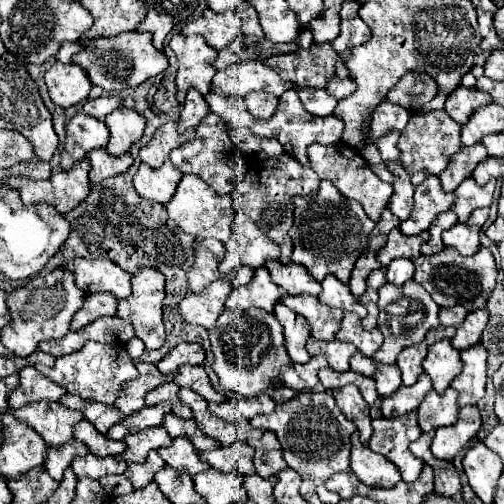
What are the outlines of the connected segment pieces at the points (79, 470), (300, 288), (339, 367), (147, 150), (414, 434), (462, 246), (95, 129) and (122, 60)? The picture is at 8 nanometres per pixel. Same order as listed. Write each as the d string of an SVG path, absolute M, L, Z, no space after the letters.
M87 454L87 456L75 456L71 462L71 468L77 478L99 480L107 474L123 474L127 468L127 462L121 458L113 458L113 456L97 458L93 454Z
M267 260L265 268L269 270L271 280L275 284L279 284L281 288L285 288L287 294L291 294L291 296L297 296L297 294L319 296L321 284L313 276L307 276L307 268L299 268L299 264L295 264L295 262L281 264L275 260Z
M313 336L307 340L307 350L311 356L323 354L327 358L329 366L337 372L349 370L349 358L357 352L357 348L351 346L351 342L341 342L341 340L323 342L323 340L315 340Z
M167 122L155 132L153 140L145 148L139 150L139 158L141 158L141 162L145 162L151 168L159 168L163 164L163 160L167 160L167 156L173 148L177 148L179 144L184 144L193 138L195 138L194 129L180 134L177 132L177 122Z
M417 410L397 418L375 418L371 420L371 426L373 436L369 448L387 456L399 468L405 482L415 482L423 468L423 462L409 452L409 444L421 436Z
M487 208L475 210L465 224L455 224L453 228L443 232L445 246L453 246L463 256L473 256L479 250L479 232L489 216Z
M77 112L69 120L69 124L65 126L65 132L67 132L67 142L61 152L63 170L67 170L75 162L83 160L89 150L103 148L109 142L107 126L101 120L97 120L89 114L83 114L83 112Z
M121 32L117 36L107 38L101 36L95 40L85 40L81 52L73 54L73 62L87 72L91 84L101 86L107 92L121 92L125 88L135 88L147 78L167 70L167 56L157 48L153 48L151 32Z

